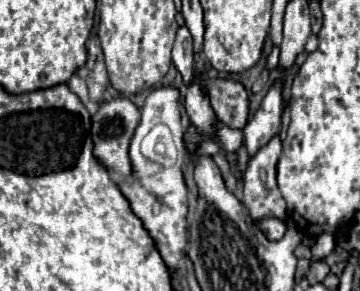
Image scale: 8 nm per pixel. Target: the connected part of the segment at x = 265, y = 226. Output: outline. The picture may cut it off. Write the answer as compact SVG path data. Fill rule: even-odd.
M263 219L259 221L259 229L269 241L279 241L285 235L285 223L279 219Z

